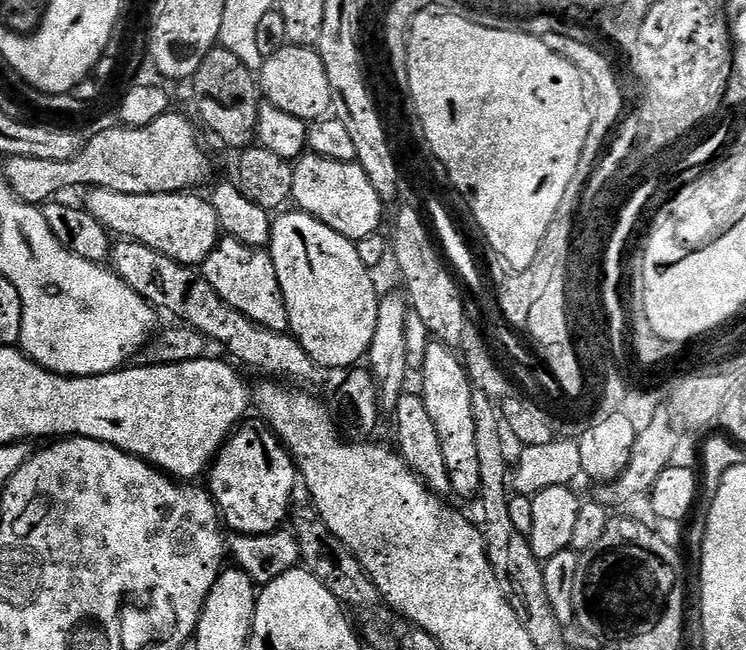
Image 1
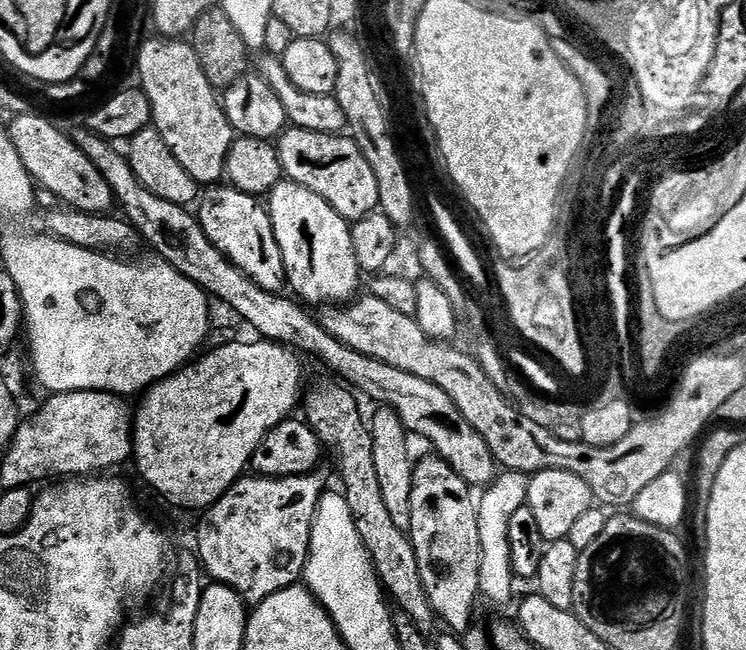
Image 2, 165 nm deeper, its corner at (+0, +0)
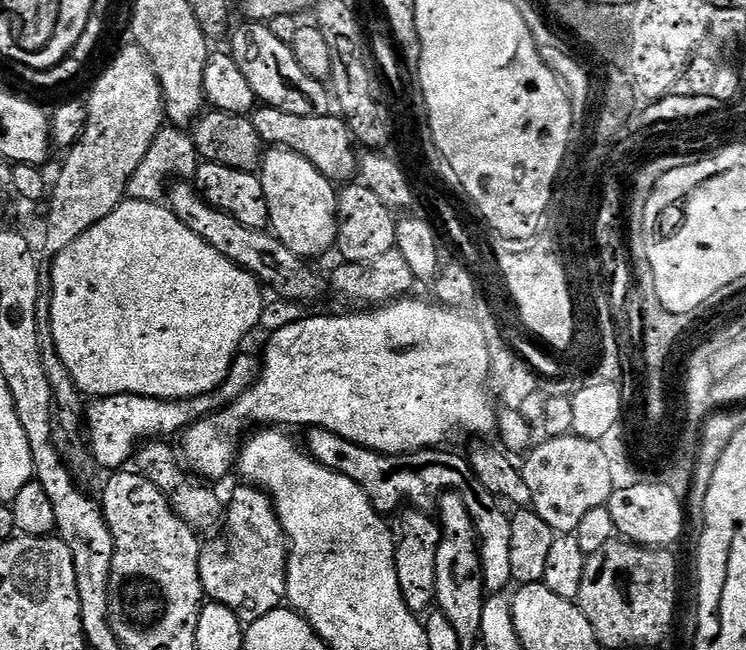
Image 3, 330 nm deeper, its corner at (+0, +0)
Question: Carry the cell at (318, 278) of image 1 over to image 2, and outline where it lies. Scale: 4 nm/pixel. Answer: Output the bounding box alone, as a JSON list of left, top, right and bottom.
[266,179,362,306]

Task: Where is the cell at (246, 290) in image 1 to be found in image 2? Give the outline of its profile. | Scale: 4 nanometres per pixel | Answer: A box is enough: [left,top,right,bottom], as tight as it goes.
[198,182,288,293]

